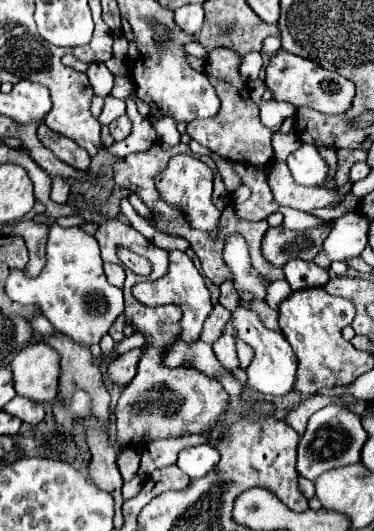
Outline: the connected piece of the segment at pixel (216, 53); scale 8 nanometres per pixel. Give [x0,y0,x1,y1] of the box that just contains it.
[187,48,275,166]

